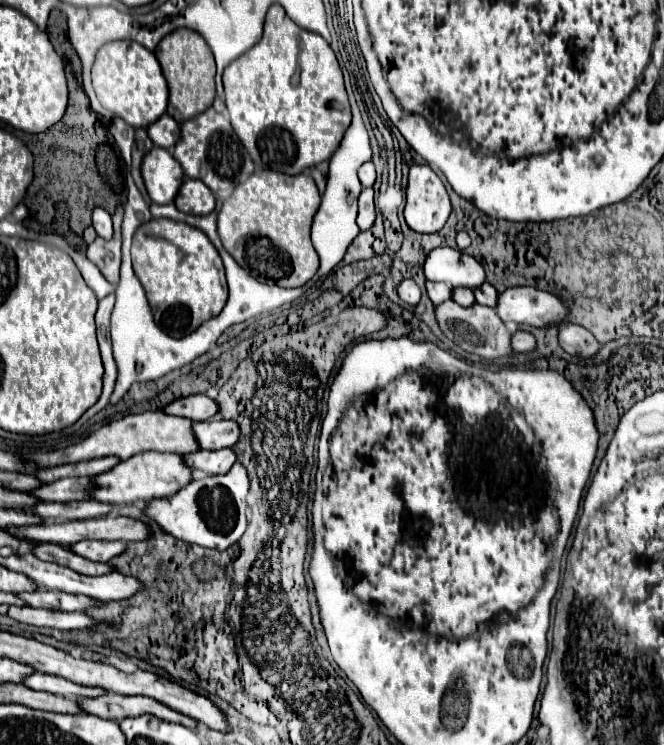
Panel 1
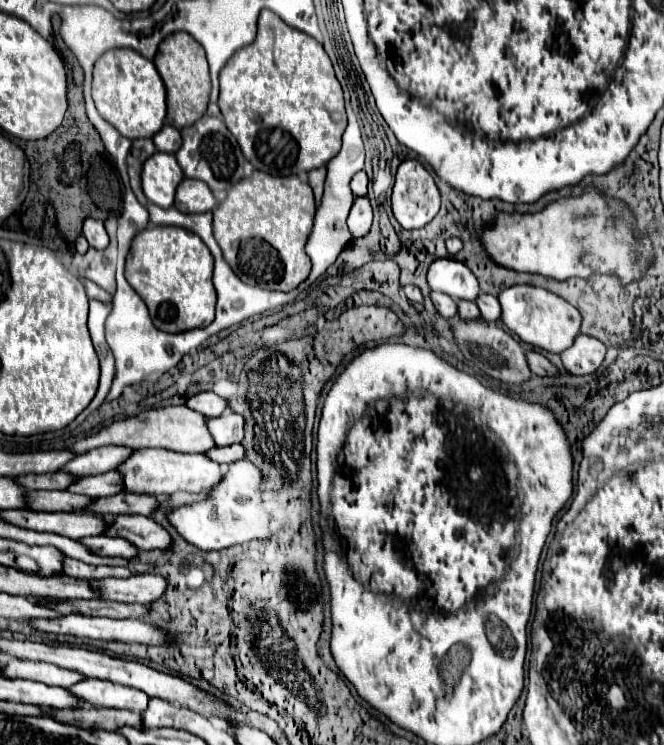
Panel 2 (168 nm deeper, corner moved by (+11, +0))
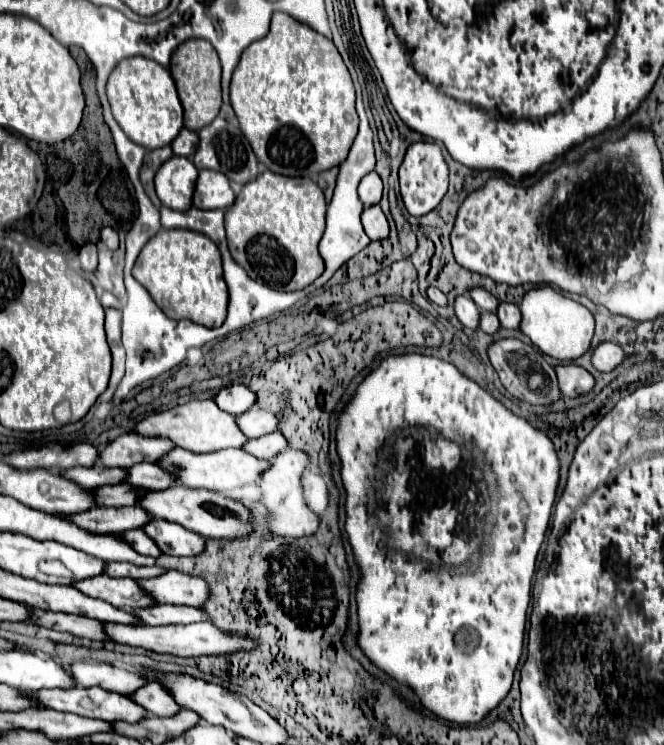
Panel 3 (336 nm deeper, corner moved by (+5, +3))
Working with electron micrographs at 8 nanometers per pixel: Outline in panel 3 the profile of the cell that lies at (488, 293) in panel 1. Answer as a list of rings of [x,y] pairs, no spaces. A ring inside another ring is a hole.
[[[499,302],[497,306],[497,316],[499,316],[499,322],[501,326],[505,328],[519,328],[519,308],[515,304],[509,304],[509,302]]]

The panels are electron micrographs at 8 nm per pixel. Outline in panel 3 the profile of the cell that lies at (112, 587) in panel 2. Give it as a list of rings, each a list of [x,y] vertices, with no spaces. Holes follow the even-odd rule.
[[[165,570],[161,576],[137,580],[143,592],[159,604],[201,606],[207,600],[207,582],[177,570]]]

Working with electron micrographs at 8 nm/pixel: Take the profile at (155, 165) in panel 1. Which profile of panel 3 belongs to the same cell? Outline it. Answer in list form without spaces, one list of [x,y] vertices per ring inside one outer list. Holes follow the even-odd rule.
[[[171,156],[155,174],[155,192],[163,206],[173,210],[187,210],[195,190],[197,170],[189,158]]]

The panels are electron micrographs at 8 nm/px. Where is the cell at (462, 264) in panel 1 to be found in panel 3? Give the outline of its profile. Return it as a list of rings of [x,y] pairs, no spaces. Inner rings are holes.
[[[481,286],[471,288],[471,290],[469,290],[469,296],[471,296],[473,302],[479,306],[481,312],[483,312],[483,310],[487,310],[487,312],[495,312],[495,306],[499,304],[499,300],[497,300],[493,294],[489,294],[485,288],[481,288]]]

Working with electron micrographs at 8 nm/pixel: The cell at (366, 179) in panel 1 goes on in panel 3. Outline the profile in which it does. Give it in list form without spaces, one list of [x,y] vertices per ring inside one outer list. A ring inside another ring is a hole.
[[[369,172],[363,176],[361,184],[359,184],[359,198],[363,202],[363,206],[373,206],[379,204],[381,200],[381,190],[383,190],[383,182],[379,178],[377,172]]]

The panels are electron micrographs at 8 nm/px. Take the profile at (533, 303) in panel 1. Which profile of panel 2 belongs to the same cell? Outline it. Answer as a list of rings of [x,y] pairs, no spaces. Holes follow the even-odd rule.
[[[513,285],[499,295],[499,303],[503,307],[503,323],[531,347],[539,347],[549,353],[563,353],[565,349],[569,349],[569,345],[573,345],[575,337],[579,335],[581,313],[571,303],[547,289]]]

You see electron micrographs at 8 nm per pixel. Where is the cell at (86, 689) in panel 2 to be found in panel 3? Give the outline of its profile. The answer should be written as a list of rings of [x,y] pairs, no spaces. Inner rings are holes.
[[[147,682],[143,690],[135,690],[133,694],[127,694],[127,698],[139,706],[145,706],[151,716],[171,716],[179,710],[177,702],[171,700],[169,692],[157,682]]]

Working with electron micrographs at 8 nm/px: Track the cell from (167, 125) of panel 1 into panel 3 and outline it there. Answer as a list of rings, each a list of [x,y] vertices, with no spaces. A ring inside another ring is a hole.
[[[185,128],[171,142],[175,156],[191,156],[195,152],[195,146],[197,146],[197,134],[191,130],[185,130]]]

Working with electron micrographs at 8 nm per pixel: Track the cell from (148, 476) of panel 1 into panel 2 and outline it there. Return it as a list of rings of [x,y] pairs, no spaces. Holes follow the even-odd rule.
[[[139,449],[135,451],[121,467],[119,473],[123,473],[125,489],[129,493],[139,495],[173,495],[177,491],[189,491],[189,493],[207,493],[211,497],[213,485],[221,481],[223,467],[217,461],[211,461],[205,455],[185,455],[175,453],[169,449]]]

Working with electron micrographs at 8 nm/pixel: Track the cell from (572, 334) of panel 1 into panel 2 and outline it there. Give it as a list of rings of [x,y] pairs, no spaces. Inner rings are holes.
[[[579,335],[573,347],[561,353],[561,361],[571,375],[591,375],[601,367],[605,353],[607,347],[599,339],[589,335]]]

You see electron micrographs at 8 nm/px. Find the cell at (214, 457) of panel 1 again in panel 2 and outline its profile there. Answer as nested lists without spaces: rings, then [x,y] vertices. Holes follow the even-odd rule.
[[[229,445],[229,447],[215,447],[211,451],[207,451],[207,457],[213,457],[213,461],[221,463],[221,465],[231,465],[233,461],[245,459],[245,447],[243,445]]]

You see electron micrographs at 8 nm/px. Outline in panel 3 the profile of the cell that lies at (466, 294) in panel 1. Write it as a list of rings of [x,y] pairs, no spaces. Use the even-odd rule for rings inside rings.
[[[483,312],[483,314],[479,316],[479,328],[481,328],[483,332],[487,332],[487,334],[495,334],[497,328],[499,328],[497,314],[493,314],[493,312]]]

